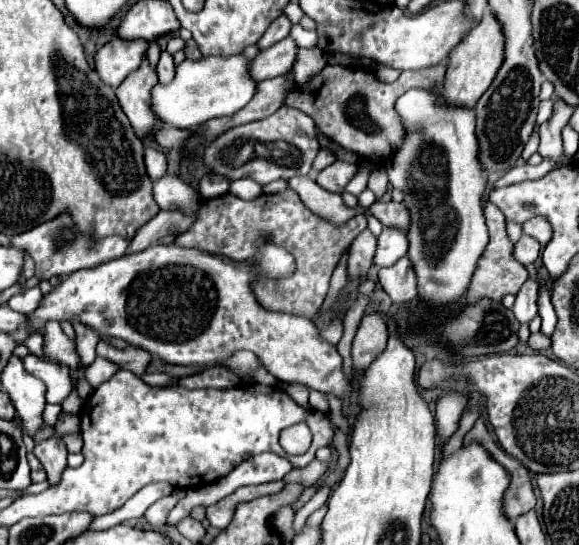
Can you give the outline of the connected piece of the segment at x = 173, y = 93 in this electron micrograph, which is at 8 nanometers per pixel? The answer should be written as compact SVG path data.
M234 55L234 57L202 57L200 61L192 61L192 59L184 59L180 65L176 65L176 75L170 83L162 85L156 83L152 89L152 109L154 115L158 117L160 123L168 125L168 127L176 127L176 129L194 129L200 127L202 123L214 119L214 117L224 117L224 115L234 115L236 111L240 111L252 97L254 97L254 89L256 89L256 81L250 79L248 75L248 59L244 59L242 55Z

